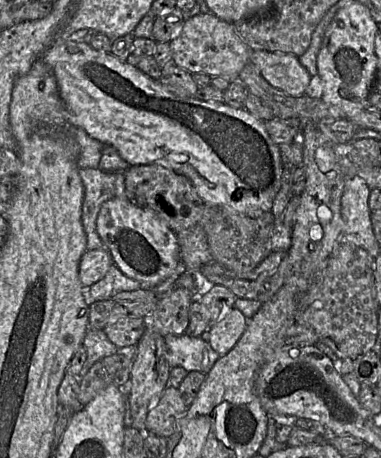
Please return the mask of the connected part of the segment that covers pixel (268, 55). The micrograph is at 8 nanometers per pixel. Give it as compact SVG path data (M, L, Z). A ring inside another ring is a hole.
M251 50L249 62L274 88L290 96L308 96L305 92L312 76L294 54Z

